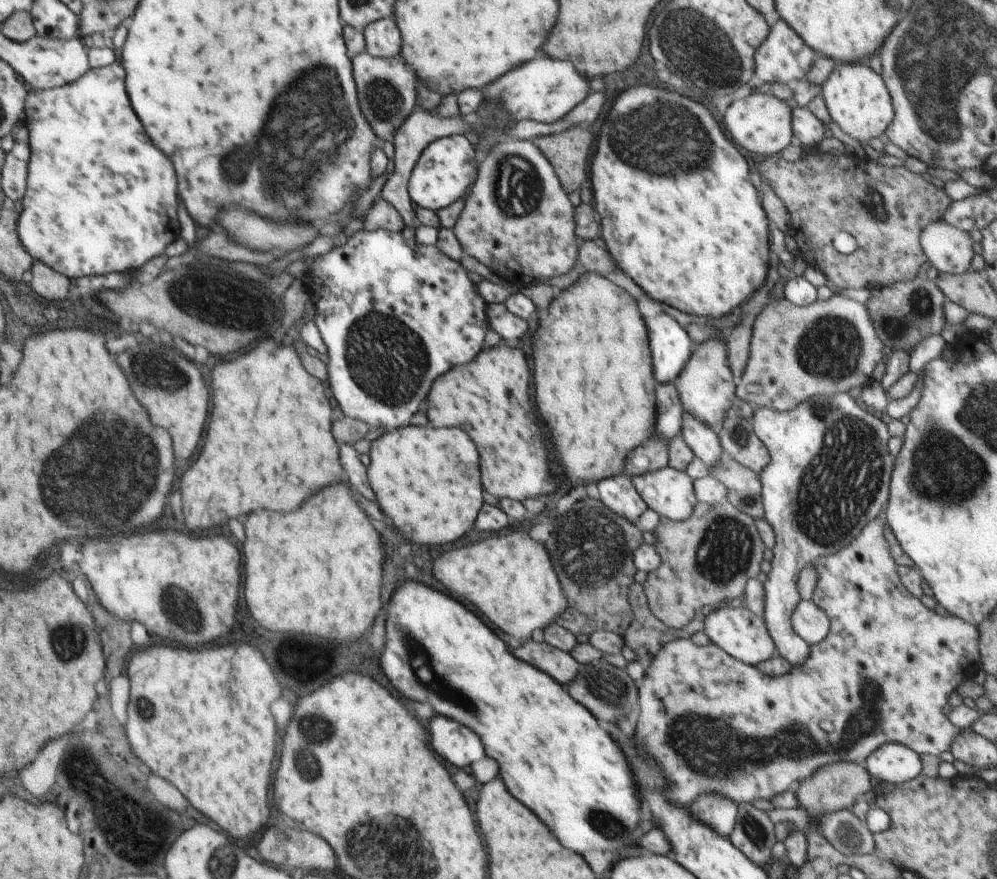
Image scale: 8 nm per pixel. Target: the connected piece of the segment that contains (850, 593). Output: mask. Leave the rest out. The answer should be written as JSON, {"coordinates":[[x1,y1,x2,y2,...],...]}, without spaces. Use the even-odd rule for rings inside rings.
{"coordinates":[[877,518,860,532,860,535,840,552,829,556,822,556,814,561,814,568,818,575,816,588,811,601,816,604,827,616,830,622,826,638,819,644,810,645,810,657,800,667,792,667,791,672,783,676,770,677,756,666,746,665,736,658,724,653,713,643,706,647,694,644,691,639,675,639,668,642,656,657,646,664,645,676,641,681,639,690,640,716,636,720,636,730,633,738,642,753,655,763,667,783,663,789,667,793,667,802,677,808,684,809,692,805,700,796,719,795,728,798,736,805,750,804,763,798,770,801,776,795,791,791,804,780,813,776,821,767,840,762,852,762,864,765,865,759,880,746,889,743,904,744,918,755,928,754,939,756,943,752,950,752,951,742,963,729,950,723,948,712,949,695,959,685,972,679,981,671,981,655,979,654,979,630,976,626,962,621,960,618,940,616,934,609,928,609,922,602,914,597,902,584,897,572,897,564,891,556,889,545,884,537,884,526]]}

